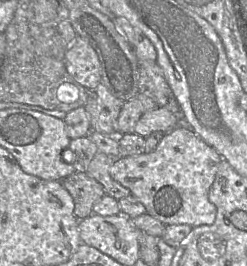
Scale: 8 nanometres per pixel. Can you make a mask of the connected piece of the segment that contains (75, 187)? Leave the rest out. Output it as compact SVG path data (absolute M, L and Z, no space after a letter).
M80 168L61 183L73 198L74 214L79 220L93 214L93 206L106 194L103 186Z

